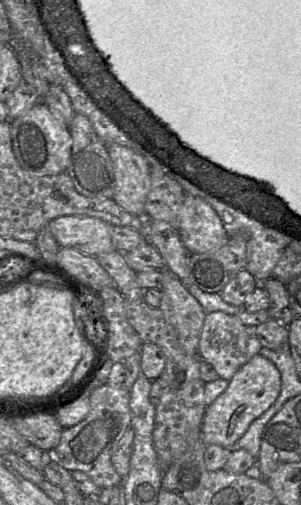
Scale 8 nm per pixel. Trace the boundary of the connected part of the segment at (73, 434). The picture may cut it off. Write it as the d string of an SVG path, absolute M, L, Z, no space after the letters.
M104 384L93 389L89 394L90 410L78 424L64 428L58 446L53 451L54 459L69 471L81 471L100 488L121 485L123 477L115 470L111 456L114 445L123 437L131 426L130 390L123 384Z

